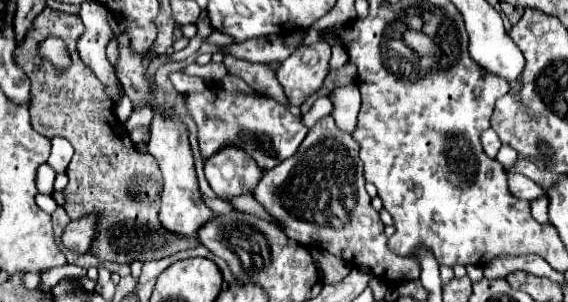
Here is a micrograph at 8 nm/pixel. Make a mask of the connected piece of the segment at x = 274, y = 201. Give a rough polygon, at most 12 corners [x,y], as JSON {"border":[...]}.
{"border":[[326,115],[252,195],[288,239],[380,279],[392,253],[352,135]]}

